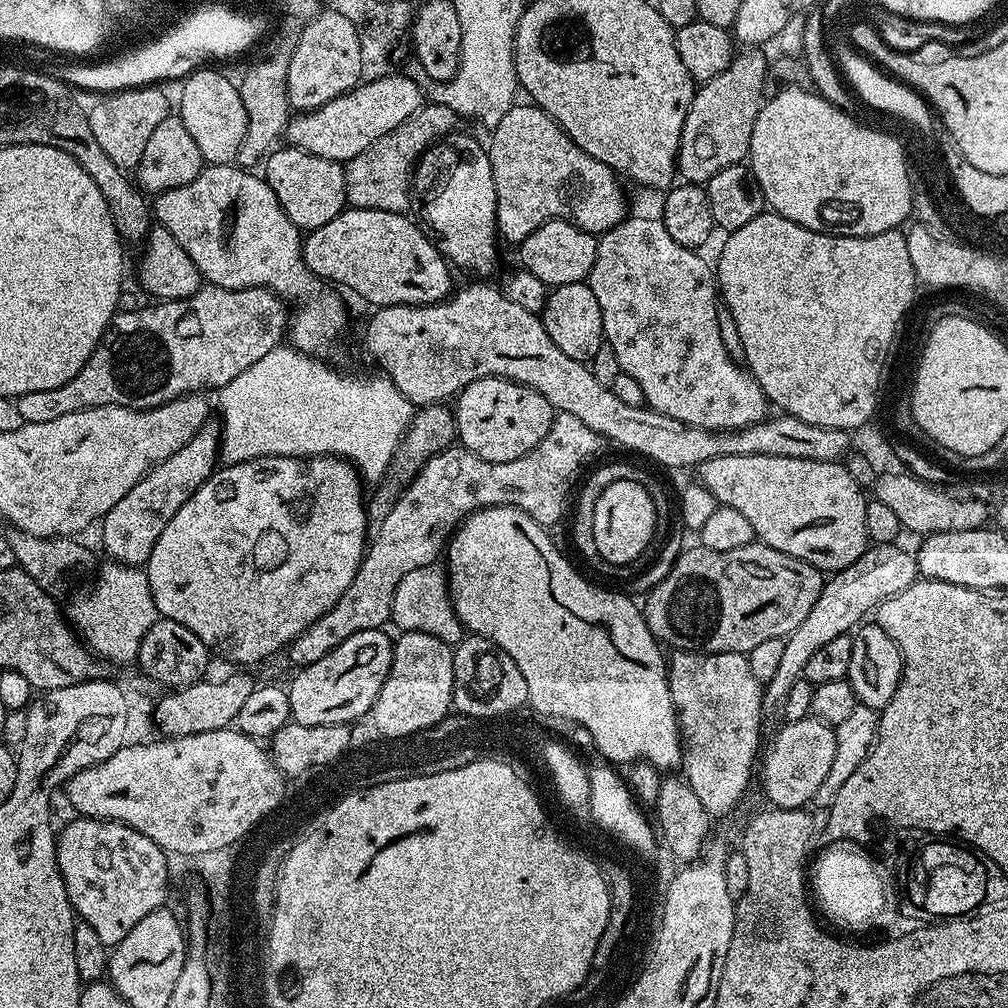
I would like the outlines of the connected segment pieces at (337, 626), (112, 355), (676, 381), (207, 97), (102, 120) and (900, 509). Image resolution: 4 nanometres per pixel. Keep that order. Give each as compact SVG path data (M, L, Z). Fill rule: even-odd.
M556 412L546 438L542 438L534 450L522 454L522 458L492 464L463 446L449 446L430 457L401 491L382 530L378 530L378 538L367 545L364 561L360 563L358 574L354 574L354 582L346 586L346 594L287 645L289 662L296 664L297 669L305 668L346 642L350 634L383 629L384 623L387 625L392 619L394 590L398 590L398 582L406 578L410 570L435 565L436 555L439 552L441 555L460 521L471 512L501 504L530 514L530 518L539 524L553 526L558 523L564 511L567 508L569 511L570 497L581 475L580 467L587 462L588 456L594 455L605 444L603 436L590 430L586 422L574 418L574 414Z
M205 283L190 298L153 305L133 312L117 311L86 366L66 386L15 397L24 423L54 422L62 414L111 404L157 408L179 396L208 390L204 388L225 388L258 358L281 347L290 319L285 301L269 288L220 288Z
M629 215L622 223L614 226L609 232L603 233L597 239L594 266L586 282L590 290L594 290L594 298L598 298L598 310L602 310L604 339L614 350L614 358L618 358L620 371L630 374L630 378L634 378L634 382L642 386L644 404L655 412L661 412L678 422L686 422L690 426L698 426L711 432L733 432L736 428L745 428L765 419L770 412L770 401L747 367L734 362L733 356L726 352L726 346L722 344L722 337L718 334L718 285L714 268L709 261L707 264L700 255L697 249L687 248L679 242L674 242L674 238L670 238L670 234L666 231L663 219L651 220L648 216Z
M200 66L195 69L179 85L180 121L190 130L190 138L198 145L202 158L208 164L230 164L235 161L238 146L242 146L248 119L246 106L242 106L239 87L232 84L220 72L215 72L215 67Z
M160 86L128 88L105 95L86 115L90 124L90 134L94 134L98 146L102 146L102 154L114 162L114 166L125 170L134 170L142 158L142 150L146 150L146 142L154 129L170 114L168 96Z
M907 470L899 471L881 471L877 475L874 485L874 491L876 491L874 499L883 502L898 517L900 527L905 533L917 532L917 537L923 538L935 532L983 528L989 523L989 505L981 501L950 498L943 487L933 486L922 481Z

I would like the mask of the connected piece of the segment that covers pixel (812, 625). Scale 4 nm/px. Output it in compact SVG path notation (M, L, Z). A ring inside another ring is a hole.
M882 544L869 547L850 566L841 572L833 572L825 579L822 590L818 594L818 602L810 609L810 614L802 618L802 626L798 626L787 636L782 646L782 659L778 662L778 670L774 678L763 685L765 713L779 713L786 702L786 694L790 694L794 682L804 675L806 662L820 647L826 646L833 638L849 635L865 619L864 616L880 607L884 600L902 594L918 578L916 558L911 551L900 548L896 544Z

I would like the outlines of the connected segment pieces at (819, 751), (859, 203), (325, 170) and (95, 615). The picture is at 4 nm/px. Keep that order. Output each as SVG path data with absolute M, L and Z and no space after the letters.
M815 718L794 720L772 740L768 753L763 753L764 796L772 808L804 808L815 797L818 786L826 782L830 765L834 762L836 733L833 725L823 724Z
M784 86L777 96L769 95L760 106L760 113L754 122L754 134L750 134L750 150L747 163L764 195L765 205L777 212L782 218L790 218L790 222L798 222L798 226L806 226L815 232L831 232L833 236L873 236L883 232L899 229L905 223L909 213L909 186L906 178L906 164L900 161L900 148L892 144L889 137L881 136L876 126L867 128L856 120L851 120L849 113L836 108L815 91L804 86Z
M280 146L269 152L263 161L262 175L270 190L274 190L282 210L286 210L286 218L290 218L296 228L311 230L326 226L326 222L344 211L348 204L344 169L345 165L339 160L310 154L304 148Z
M108 562L95 573L92 582L92 589L72 604L70 620L75 631L89 649L109 665L133 663L142 638L146 638L146 630L158 619L147 571L123 562Z

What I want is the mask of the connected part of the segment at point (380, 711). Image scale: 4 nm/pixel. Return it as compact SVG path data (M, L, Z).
M405 632L395 637L390 674L386 674L386 682L382 682L382 690L378 690L378 698L372 707L380 729L386 733L411 732L435 721L444 712L451 687L448 652L452 647L425 632Z

